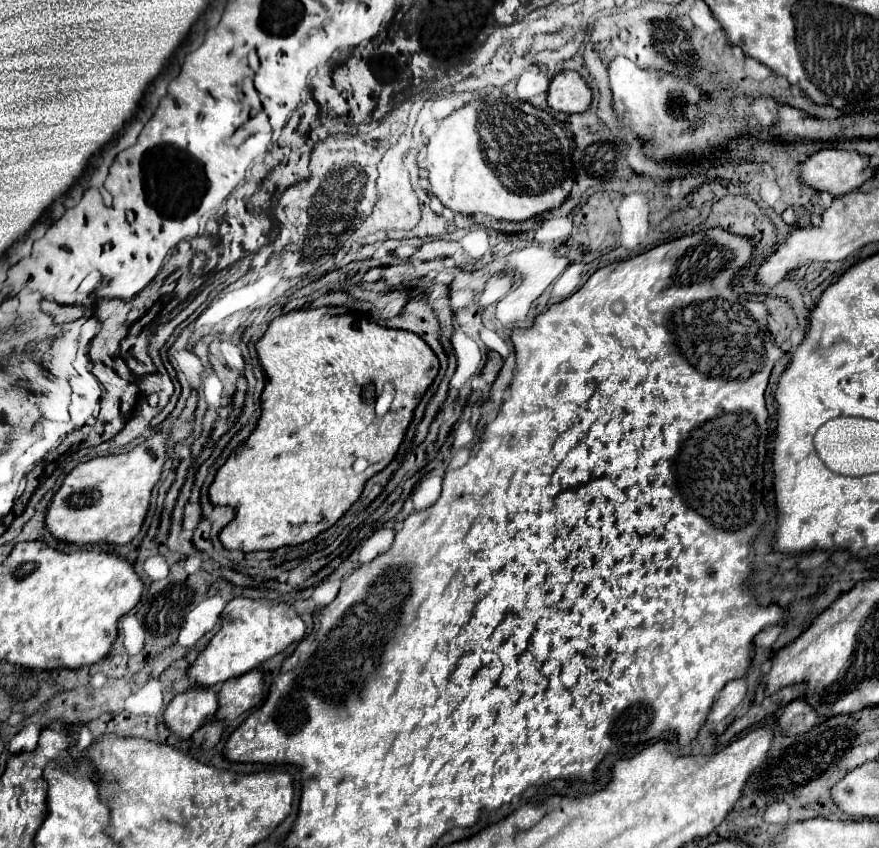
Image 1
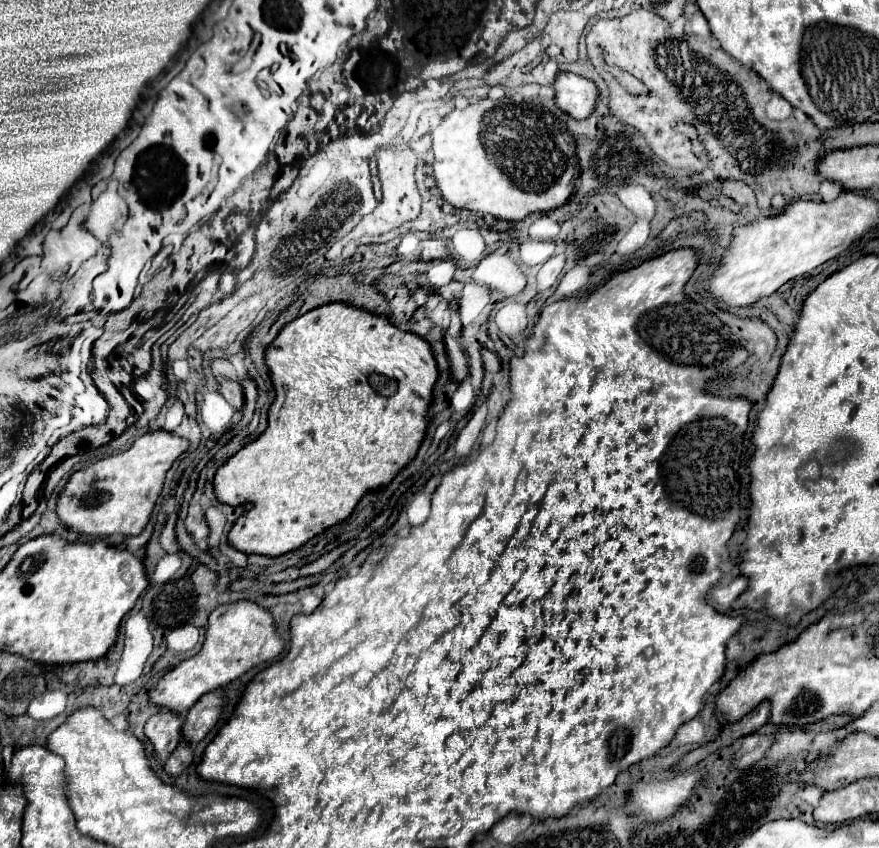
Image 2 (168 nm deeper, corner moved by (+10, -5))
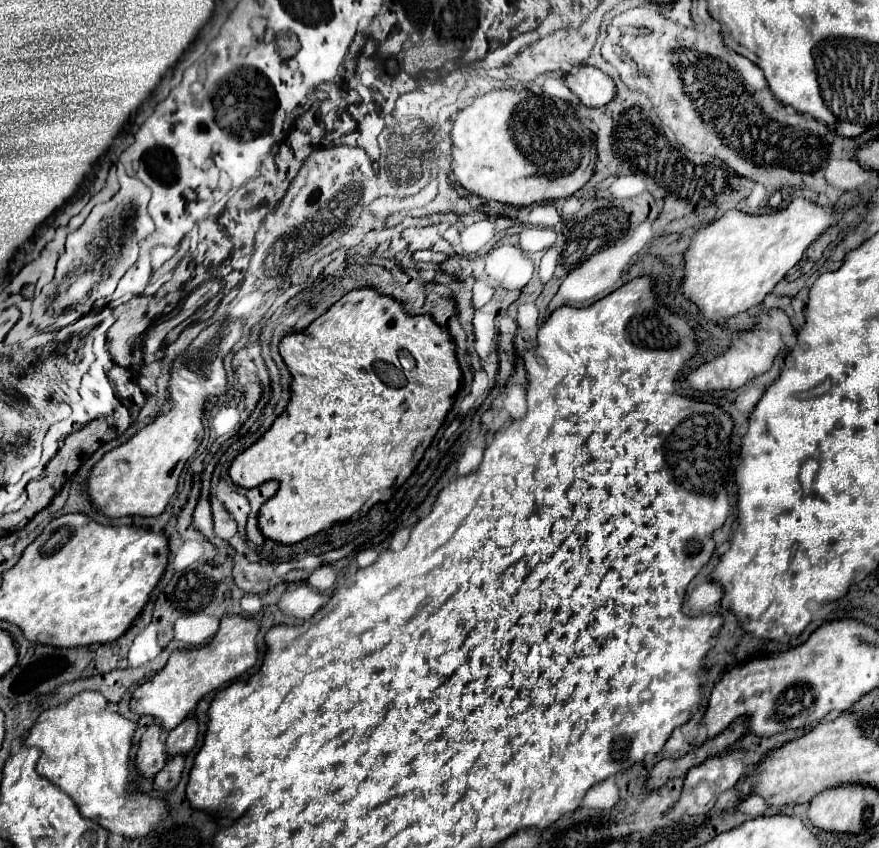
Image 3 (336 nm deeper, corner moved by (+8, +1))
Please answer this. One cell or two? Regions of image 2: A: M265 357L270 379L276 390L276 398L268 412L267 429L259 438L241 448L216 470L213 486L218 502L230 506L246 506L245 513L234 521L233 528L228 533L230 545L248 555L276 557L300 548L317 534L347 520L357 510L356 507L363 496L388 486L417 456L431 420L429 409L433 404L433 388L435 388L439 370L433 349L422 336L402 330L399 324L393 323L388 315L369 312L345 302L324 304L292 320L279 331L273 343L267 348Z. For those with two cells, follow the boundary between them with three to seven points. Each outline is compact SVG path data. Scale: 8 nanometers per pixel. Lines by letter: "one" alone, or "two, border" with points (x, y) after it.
A: one

